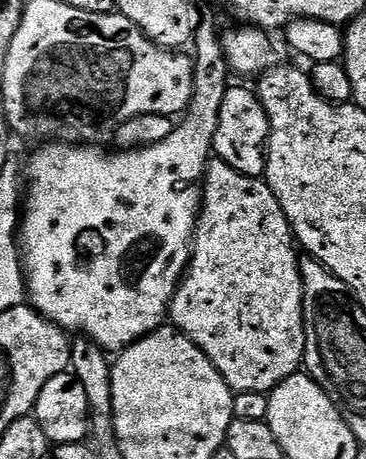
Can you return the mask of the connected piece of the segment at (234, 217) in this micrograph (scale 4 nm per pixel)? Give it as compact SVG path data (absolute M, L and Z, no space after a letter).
M214 157L206 165L206 173L202 185L202 210L198 213L198 225L194 229L194 245L190 257L190 266L186 268L174 300L170 302L169 322L177 330L193 341L212 361L212 365L224 377L230 390L237 392L257 391L269 393L279 387L284 380L299 374L306 358L306 326L304 325L304 309L302 308L302 269L298 263L298 251L294 230L290 228L284 209L280 209L280 201L276 201L276 193L267 185L265 178L245 175L232 169L221 159Z

